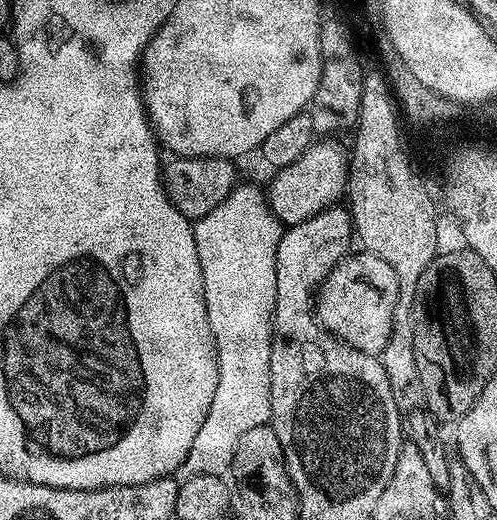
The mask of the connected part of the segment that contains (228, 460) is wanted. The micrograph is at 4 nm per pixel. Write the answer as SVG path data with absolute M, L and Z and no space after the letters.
M235 186L234 191L228 193L228 197L224 197L224 201L220 201L220 205L216 205L216 209L212 209L212 213L208 213L193 224L196 253L200 257L200 273L204 277L204 301L208 309L208 325L212 329L212 337L218 354L218 384L216 385L216 397L212 397L212 409L208 409L208 417L204 417L204 425L200 429L200 433L196 433L196 441L192 441L192 449L188 449L188 457L184 457L184 461L177 469L177 478L182 481L196 477L198 474L225 476L234 466L234 450L240 437L244 437L244 433L248 433L248 429L265 427L270 422L270 410L272 409L272 401L270 400L270 338L274 332L274 306L276 305L276 249L284 227L278 222L278 218L270 212L267 196L263 192L261 195L254 187L242 186Z

